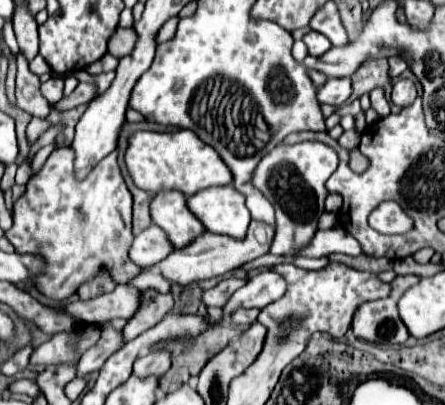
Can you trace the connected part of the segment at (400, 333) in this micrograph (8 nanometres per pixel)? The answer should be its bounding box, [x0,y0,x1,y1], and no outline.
[353,276,417,344]

